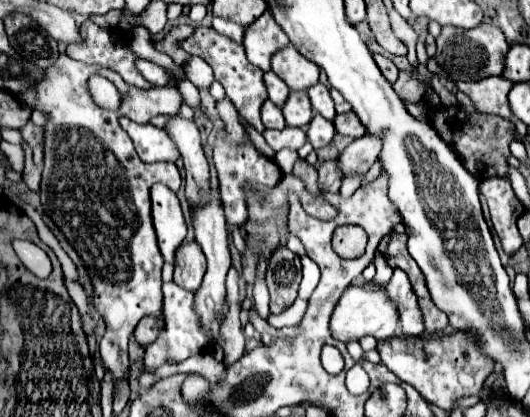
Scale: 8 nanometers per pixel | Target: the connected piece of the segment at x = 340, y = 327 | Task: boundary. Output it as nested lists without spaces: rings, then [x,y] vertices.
[[[383,256],[375,258],[375,266],[377,266],[377,274],[375,280],[381,282],[381,288],[363,288],[363,286],[349,286],[341,300],[337,302],[337,310],[331,316],[331,334],[341,340],[341,342],[351,342],[351,340],[359,340],[365,334],[375,336],[377,340],[385,340],[391,338],[393,332],[399,326],[399,310],[397,304],[387,296],[387,292],[383,290],[383,286],[389,282],[391,274],[389,274],[389,266],[385,264]]]

